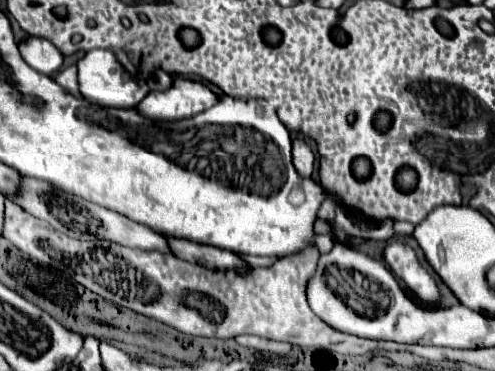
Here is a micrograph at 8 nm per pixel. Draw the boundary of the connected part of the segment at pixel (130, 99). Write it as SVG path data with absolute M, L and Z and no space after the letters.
M89 51L85 57L77 63L79 67L79 85L85 97L89 101L97 101L97 105L113 105L113 107L135 107L147 93L149 87L145 83L139 83L127 71L117 63L115 59L107 59L103 51Z

